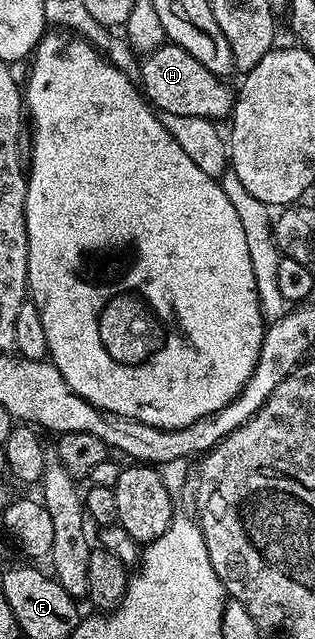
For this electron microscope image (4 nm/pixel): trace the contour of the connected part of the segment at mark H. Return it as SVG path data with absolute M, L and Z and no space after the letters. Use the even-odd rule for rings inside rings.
M170 41L142 56L137 79L147 102L165 114L220 121L226 120L235 110L236 88L230 87L226 78L209 73L209 69L205 69L197 57L189 57L185 49Z

